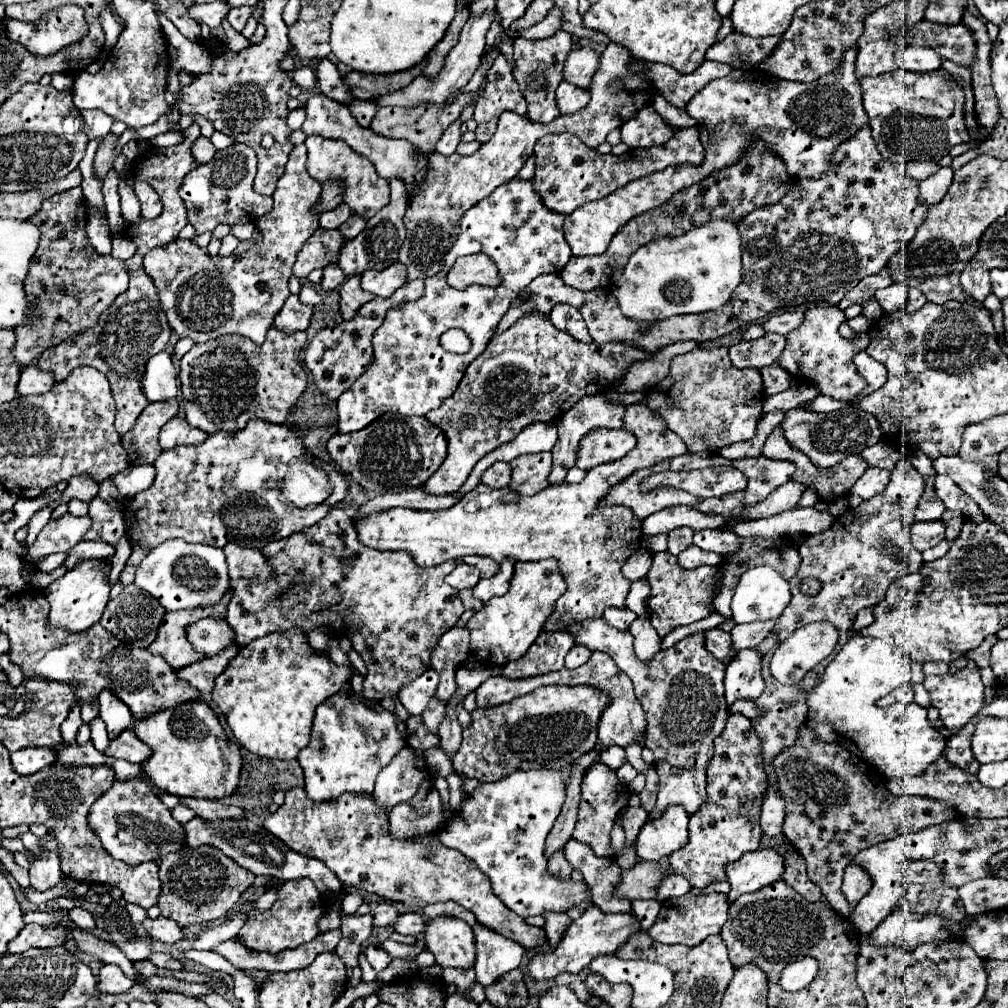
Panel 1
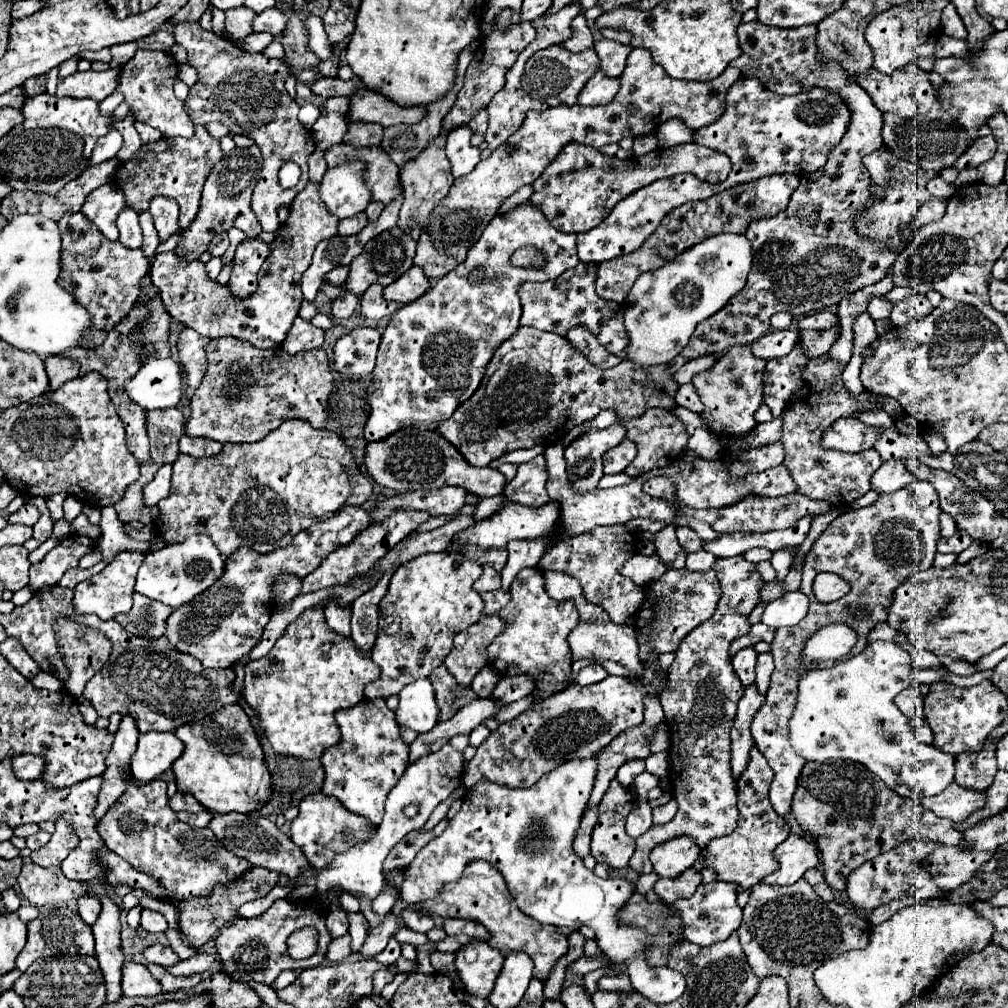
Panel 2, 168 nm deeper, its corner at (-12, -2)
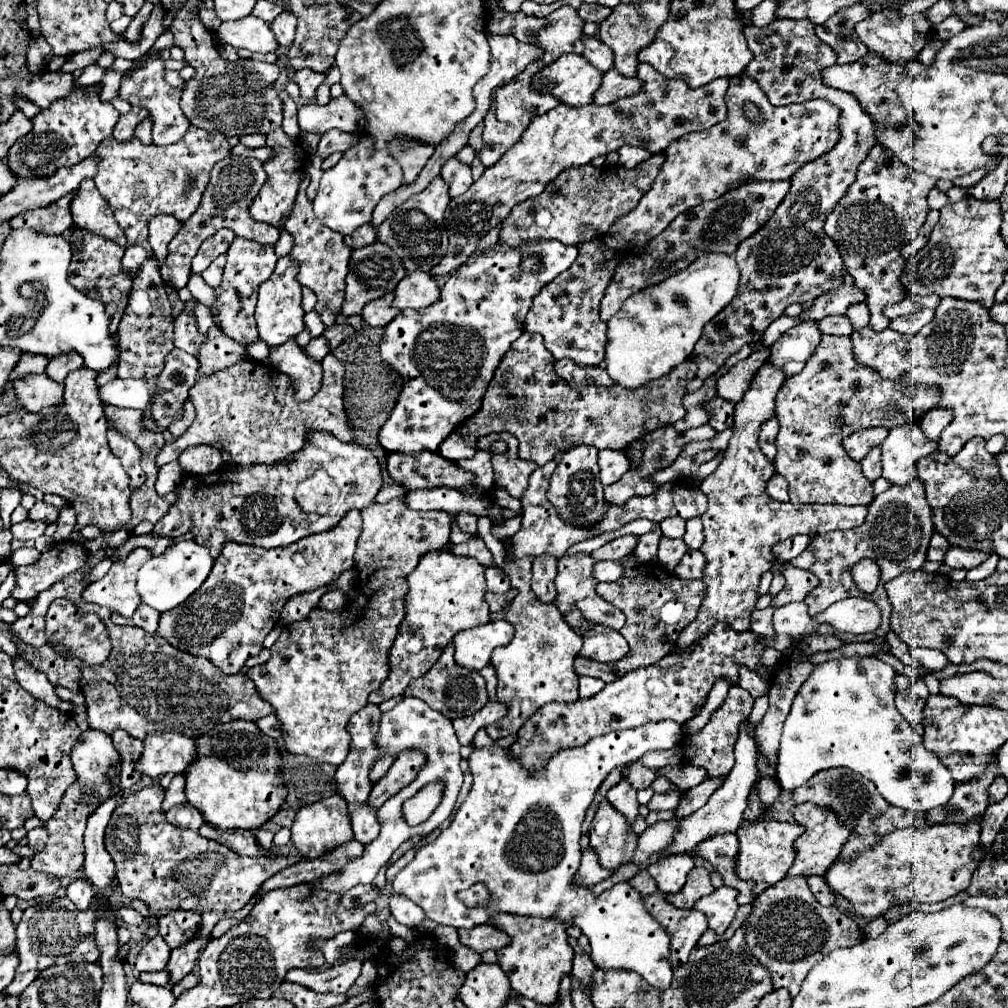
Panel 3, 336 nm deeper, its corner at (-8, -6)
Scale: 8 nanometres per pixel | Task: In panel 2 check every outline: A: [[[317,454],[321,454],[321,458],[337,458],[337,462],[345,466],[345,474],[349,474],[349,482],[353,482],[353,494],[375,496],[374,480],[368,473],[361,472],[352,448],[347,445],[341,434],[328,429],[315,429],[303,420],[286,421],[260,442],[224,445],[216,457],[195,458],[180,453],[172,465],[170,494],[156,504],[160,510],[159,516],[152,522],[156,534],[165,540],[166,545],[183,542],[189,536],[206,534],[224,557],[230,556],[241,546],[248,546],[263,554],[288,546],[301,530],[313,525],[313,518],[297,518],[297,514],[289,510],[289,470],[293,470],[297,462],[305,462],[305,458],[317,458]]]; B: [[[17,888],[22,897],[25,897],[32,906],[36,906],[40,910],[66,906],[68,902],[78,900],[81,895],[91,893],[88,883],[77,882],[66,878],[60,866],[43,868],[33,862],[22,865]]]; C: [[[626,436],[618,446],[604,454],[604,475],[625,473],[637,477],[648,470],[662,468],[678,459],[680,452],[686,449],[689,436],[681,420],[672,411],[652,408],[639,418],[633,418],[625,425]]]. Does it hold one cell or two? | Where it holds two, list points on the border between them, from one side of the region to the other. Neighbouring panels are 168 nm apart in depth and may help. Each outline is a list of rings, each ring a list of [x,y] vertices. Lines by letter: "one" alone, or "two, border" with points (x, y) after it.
A: one
B: one
C: two, border (625, 439), (631, 439), (637, 449), (624, 472)

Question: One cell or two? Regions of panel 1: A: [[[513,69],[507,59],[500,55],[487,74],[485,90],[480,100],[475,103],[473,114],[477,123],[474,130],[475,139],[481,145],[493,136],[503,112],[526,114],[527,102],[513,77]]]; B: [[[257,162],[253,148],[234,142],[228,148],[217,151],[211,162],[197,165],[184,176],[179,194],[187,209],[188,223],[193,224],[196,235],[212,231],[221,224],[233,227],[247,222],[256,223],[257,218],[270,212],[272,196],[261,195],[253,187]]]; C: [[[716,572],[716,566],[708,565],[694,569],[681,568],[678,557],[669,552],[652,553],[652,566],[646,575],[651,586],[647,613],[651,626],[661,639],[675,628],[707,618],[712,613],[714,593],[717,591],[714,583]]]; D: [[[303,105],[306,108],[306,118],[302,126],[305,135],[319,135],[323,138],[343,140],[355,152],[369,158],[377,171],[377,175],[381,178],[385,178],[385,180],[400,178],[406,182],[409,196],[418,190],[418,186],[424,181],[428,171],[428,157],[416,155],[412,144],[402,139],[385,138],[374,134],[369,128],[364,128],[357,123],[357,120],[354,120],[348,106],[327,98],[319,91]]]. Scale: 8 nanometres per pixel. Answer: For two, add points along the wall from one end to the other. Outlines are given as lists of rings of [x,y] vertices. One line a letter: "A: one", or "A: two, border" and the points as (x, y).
A: one
B: one
C: one
D: one

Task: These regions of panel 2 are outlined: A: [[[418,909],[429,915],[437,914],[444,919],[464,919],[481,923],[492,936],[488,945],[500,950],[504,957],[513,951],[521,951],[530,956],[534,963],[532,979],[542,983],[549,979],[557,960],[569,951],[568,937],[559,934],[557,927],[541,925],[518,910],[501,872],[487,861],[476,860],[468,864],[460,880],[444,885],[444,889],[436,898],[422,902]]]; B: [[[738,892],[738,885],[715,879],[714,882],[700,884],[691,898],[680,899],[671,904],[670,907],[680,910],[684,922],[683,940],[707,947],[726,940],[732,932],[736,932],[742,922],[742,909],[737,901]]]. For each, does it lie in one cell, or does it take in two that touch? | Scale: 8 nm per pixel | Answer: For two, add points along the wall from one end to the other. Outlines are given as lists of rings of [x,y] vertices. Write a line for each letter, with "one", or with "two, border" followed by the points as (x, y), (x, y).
A: one
B: one

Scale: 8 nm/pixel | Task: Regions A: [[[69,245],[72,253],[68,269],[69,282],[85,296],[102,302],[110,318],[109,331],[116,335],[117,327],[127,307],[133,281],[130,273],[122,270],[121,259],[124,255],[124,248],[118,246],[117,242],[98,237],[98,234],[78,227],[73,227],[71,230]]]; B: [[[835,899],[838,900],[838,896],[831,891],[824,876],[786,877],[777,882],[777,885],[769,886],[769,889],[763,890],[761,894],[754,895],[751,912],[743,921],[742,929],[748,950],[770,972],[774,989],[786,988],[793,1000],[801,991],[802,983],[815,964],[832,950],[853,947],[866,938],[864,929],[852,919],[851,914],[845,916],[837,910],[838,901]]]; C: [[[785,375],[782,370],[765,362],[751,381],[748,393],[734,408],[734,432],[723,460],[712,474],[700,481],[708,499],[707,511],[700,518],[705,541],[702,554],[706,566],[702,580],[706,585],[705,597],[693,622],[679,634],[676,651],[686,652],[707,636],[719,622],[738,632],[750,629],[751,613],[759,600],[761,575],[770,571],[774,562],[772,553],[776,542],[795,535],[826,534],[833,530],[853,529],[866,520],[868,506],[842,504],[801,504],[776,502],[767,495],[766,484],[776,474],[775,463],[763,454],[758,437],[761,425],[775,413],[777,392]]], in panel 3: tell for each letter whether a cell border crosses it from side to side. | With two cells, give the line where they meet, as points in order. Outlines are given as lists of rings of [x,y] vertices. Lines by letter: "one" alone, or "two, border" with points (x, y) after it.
A: one
B: two, border (806, 877), (805, 879), (812, 895), (822, 905), (836, 904)
C: one

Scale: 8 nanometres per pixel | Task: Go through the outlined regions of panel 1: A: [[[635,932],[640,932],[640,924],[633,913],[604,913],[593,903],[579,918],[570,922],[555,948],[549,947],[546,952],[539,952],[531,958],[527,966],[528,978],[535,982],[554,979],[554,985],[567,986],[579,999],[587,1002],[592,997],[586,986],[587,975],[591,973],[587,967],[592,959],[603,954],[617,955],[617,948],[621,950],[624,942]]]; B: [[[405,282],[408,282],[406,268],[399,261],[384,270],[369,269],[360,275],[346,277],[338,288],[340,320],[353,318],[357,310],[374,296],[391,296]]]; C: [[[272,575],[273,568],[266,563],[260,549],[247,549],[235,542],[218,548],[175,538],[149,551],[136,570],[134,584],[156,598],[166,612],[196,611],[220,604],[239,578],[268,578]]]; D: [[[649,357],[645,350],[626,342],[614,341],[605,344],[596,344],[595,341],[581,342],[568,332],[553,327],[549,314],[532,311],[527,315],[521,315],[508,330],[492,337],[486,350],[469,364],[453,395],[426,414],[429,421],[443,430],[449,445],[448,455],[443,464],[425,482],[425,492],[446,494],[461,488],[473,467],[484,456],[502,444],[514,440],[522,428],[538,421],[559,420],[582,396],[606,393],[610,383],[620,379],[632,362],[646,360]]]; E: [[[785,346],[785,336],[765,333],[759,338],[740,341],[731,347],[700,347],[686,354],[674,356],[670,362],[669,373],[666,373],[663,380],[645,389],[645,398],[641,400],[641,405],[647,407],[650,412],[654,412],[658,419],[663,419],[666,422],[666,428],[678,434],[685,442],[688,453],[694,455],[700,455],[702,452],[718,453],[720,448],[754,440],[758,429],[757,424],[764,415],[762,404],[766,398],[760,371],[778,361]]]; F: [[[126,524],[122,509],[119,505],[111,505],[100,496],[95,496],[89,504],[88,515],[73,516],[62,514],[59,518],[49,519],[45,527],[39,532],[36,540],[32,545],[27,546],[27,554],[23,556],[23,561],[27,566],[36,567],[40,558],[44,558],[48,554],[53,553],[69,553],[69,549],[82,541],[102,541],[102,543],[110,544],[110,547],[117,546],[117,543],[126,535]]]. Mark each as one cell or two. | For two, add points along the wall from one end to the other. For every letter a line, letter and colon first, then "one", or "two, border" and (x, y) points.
A: two, border (586, 968), (577, 972), (562, 971), (553, 978)
B: two, border (360, 275), (359, 284), (374, 295)
C: two, border (222, 548), (227, 564), (227, 573), (233, 581)
D: one
E: two, border (729, 347), (727, 355), (729, 361), (735, 367), (755, 367), (759, 371)
F: two, border (89, 515), (92, 524), (82, 536), (83, 540)

